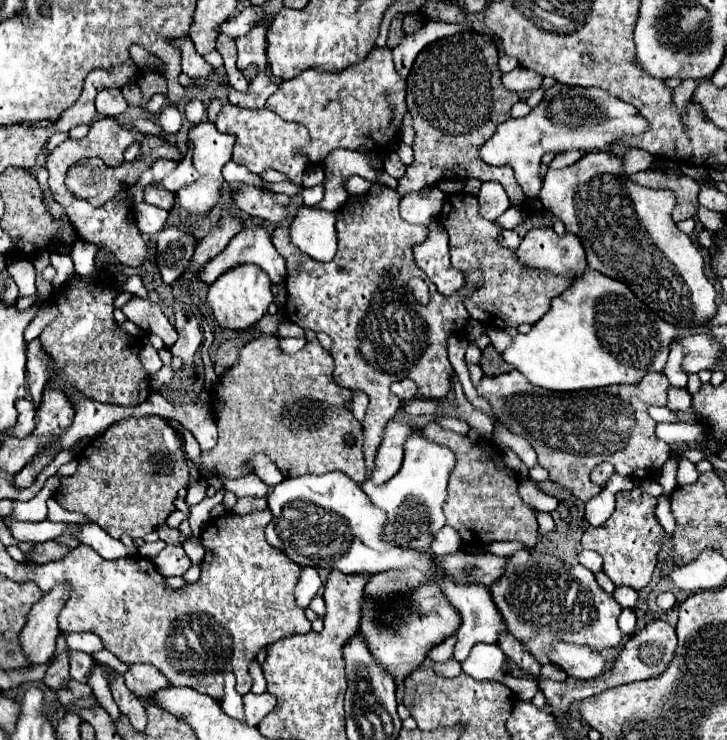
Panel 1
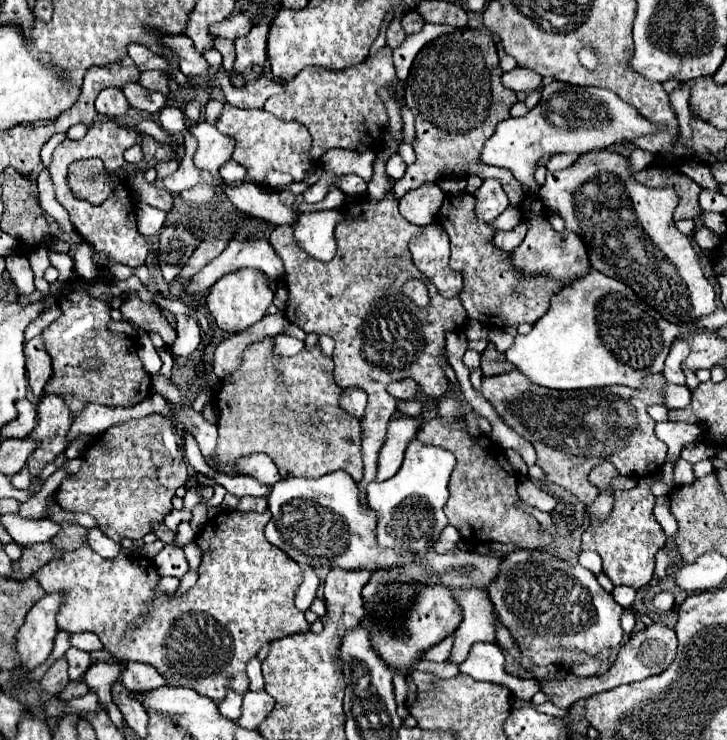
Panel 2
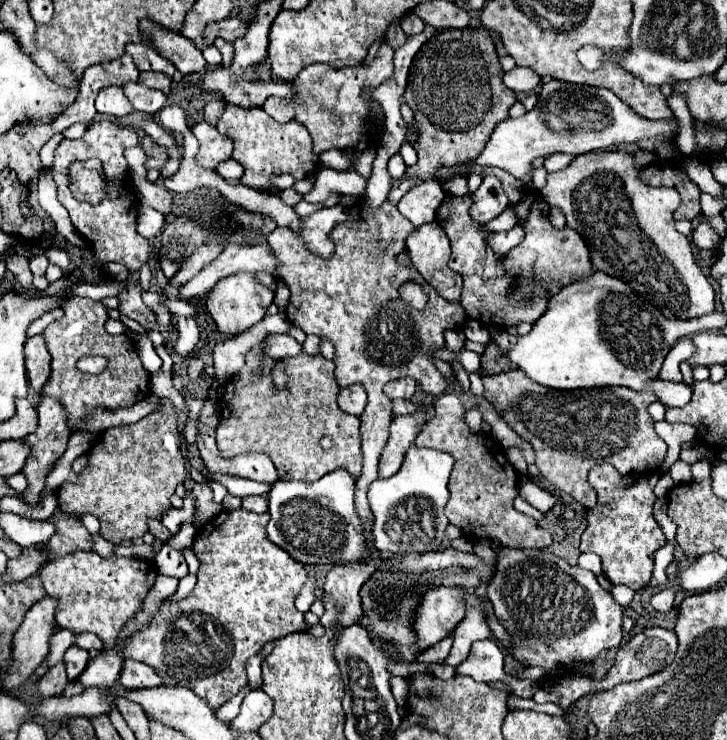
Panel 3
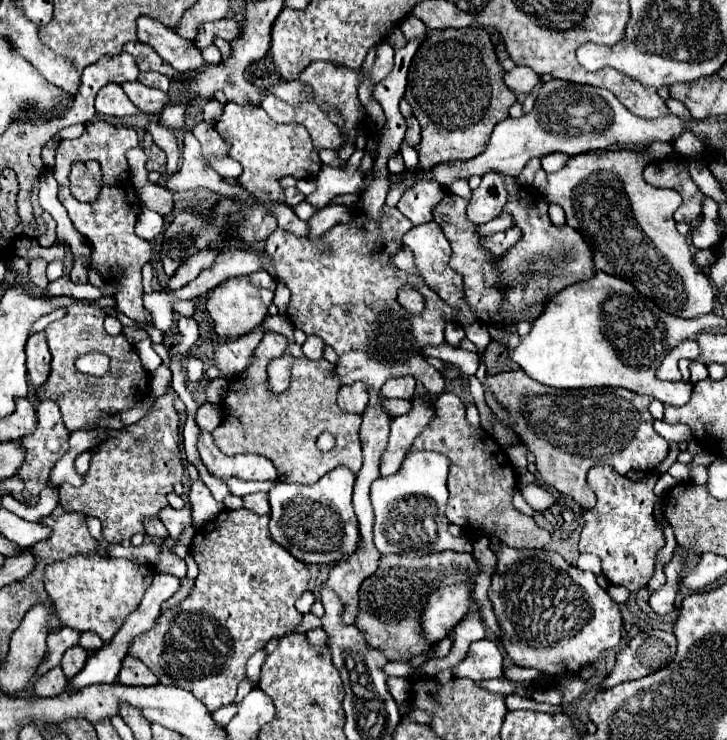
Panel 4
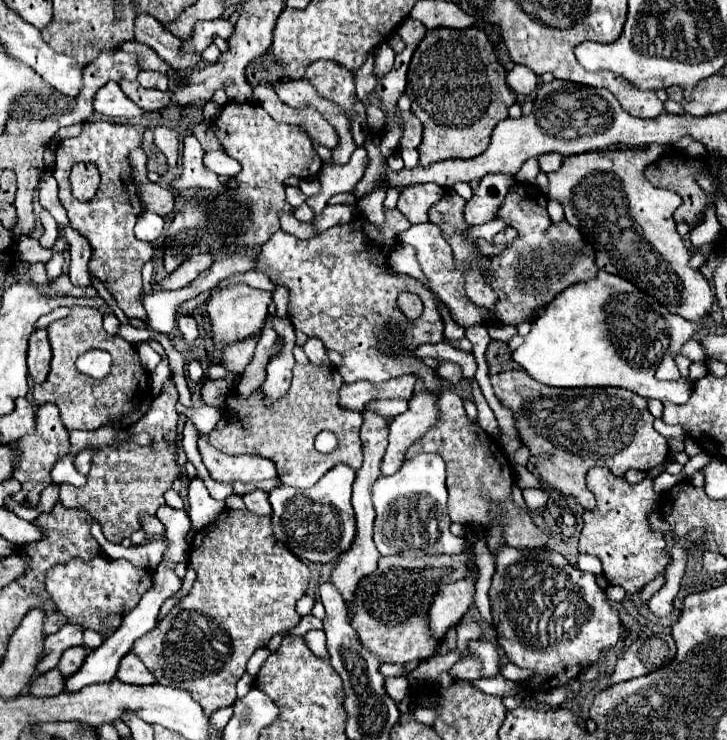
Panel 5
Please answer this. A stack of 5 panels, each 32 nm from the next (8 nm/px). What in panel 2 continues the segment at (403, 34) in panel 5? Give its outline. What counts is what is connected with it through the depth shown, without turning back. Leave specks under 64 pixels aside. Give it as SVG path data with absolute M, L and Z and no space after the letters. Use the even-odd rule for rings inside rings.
M410 10L402 16L402 28L406 34L416 34L420 32L424 26L424 20L420 18L420 14L416 14L416 10Z

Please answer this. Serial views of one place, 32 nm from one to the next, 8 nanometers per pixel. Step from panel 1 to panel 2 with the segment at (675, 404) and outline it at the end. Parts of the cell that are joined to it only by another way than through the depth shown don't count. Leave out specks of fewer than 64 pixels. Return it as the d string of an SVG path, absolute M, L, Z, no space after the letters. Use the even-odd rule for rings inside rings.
M664 384L664 406L666 408L686 408L690 404L690 390L686 386Z

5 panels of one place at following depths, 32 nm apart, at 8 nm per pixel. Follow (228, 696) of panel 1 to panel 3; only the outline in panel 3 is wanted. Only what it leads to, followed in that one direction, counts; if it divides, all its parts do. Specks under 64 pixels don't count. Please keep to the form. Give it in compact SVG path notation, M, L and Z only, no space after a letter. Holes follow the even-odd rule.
M246 685L242 690L240 690L232 700L228 700L224 706L220 706L218 710L216 710L216 716L218 716L218 720L224 720L224 722L230 722L230 720L234 720L236 716L238 716L238 708L246 695L247 692L250 691L249 685Z

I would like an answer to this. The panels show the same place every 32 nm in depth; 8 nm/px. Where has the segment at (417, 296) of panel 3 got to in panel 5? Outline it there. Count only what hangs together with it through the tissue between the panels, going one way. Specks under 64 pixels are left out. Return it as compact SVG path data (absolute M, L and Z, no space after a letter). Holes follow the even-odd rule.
M402 292L398 296L398 308L408 320L416 320L420 316L420 312L422 312L422 302L420 302L420 298L416 294Z

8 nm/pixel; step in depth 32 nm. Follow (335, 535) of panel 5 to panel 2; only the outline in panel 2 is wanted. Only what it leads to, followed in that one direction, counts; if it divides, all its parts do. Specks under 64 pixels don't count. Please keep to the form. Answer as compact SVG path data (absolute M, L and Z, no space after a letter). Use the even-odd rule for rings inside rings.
M344 470L330 472L328 476L322 476L318 480L304 480L304 478L292 478L292 480L280 480L270 488L268 494L268 508L272 512L272 520L268 522L266 538L270 544L284 550L292 560L296 560L300 566L340 566L344 570L360 570L360 568L394 568L408 564L412 560L410 552L390 552L376 544L376 512L370 512L370 508L360 506L358 498L358 486Z

